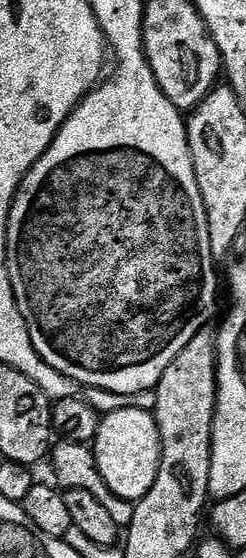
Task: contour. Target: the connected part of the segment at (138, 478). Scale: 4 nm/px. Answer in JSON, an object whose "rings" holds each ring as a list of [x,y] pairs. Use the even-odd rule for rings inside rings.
{"rings":[[[115,408],[99,421],[99,429],[93,441],[95,461],[105,478],[105,486],[117,494],[117,498],[137,502],[153,490],[161,466],[163,442],[154,411],[143,408]]]}

